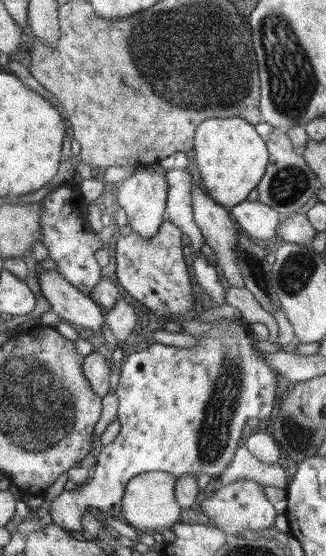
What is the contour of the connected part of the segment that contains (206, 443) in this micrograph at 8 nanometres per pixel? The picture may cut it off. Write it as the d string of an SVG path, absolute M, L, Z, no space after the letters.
M220 319L212 323L217 325L225 322L227 326L224 331L210 329L203 336L195 337L198 345L192 349L177 349L155 342L144 351L131 350L124 356L120 383L116 389L120 432L114 441L102 447L92 480L78 486L75 491L60 493L52 501L50 513L54 524L78 535L81 530L80 519L92 507L115 517L121 516L126 484L140 473L166 472L175 478L184 474L197 476L205 473L219 481L234 459L246 421L258 419L264 422L274 409L278 389L278 372L266 364L263 353L254 349L255 340L248 323L238 321L235 324L235 319Z

